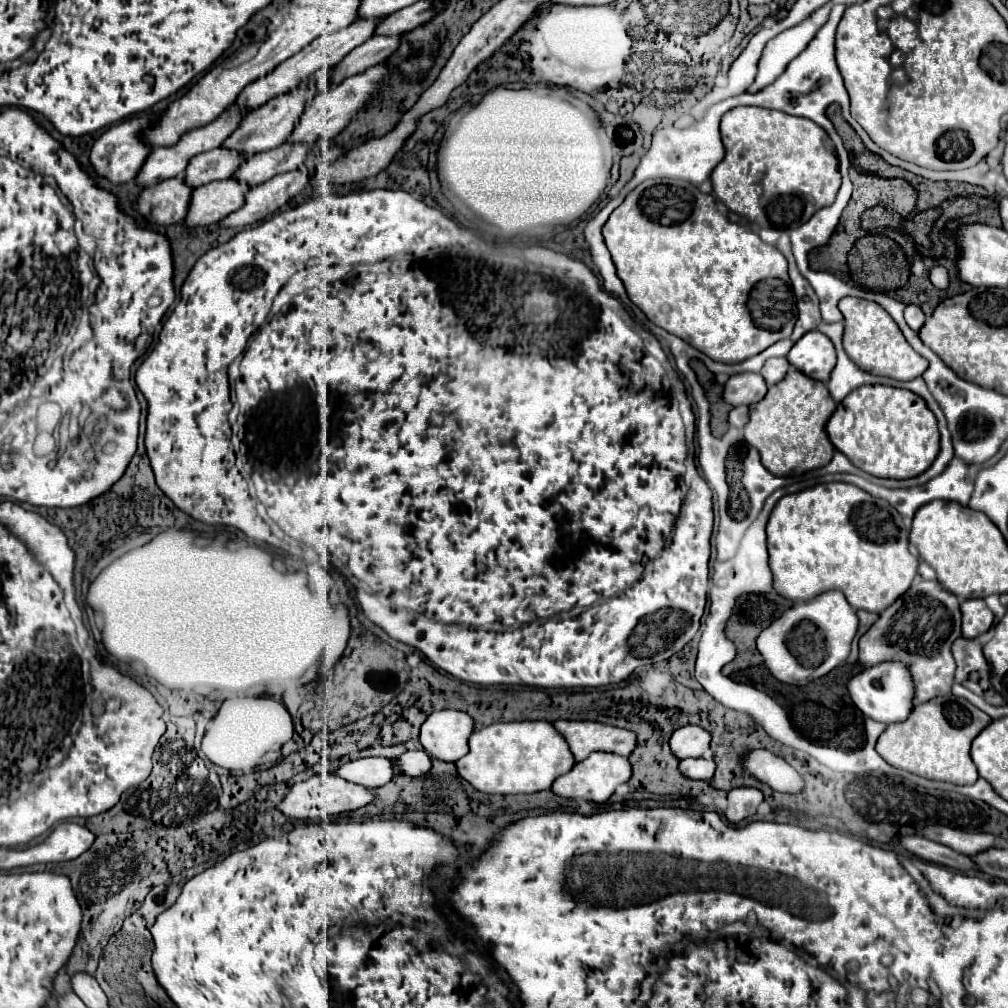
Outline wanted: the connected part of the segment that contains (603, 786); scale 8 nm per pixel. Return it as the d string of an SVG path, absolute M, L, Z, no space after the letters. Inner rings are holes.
M598 751L598 753L589 755L588 759L576 763L566 775L560 775L552 783L552 791L556 795L568 797L568 799L588 799L594 803L604 803L620 783L626 783L630 779L630 773L632 773L632 769L630 769L628 757Z

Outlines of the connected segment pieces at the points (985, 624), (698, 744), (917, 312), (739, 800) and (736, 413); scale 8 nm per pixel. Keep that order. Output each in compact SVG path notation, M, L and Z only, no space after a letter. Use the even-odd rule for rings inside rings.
M968 599L962 603L962 635L976 639L986 633L994 623L992 611L982 599Z
M696 725L680 727L670 737L670 749L678 759L702 757L710 747L710 733Z
M908 305L904 311L904 317L906 317L906 323L910 325L910 329L914 329L914 331L920 331L920 327L926 321L926 315L920 305Z
M736 787L728 793L726 819L730 823L740 823L742 819L756 813L758 805L764 801L764 795L756 787Z
M734 407L730 411L730 425L742 429L748 423L748 407Z

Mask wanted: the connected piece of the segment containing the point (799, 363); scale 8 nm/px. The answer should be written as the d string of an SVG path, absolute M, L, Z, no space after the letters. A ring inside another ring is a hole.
M808 331L794 343L788 353L788 361L808 377L826 383L836 365L836 351L832 341L824 333Z

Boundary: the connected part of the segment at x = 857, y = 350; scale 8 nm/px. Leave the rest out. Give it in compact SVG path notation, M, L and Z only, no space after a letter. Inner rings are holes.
M846 297L840 301L840 311L844 315L844 351L862 371L896 381L910 381L928 369L928 361L908 345L896 321L878 303Z

